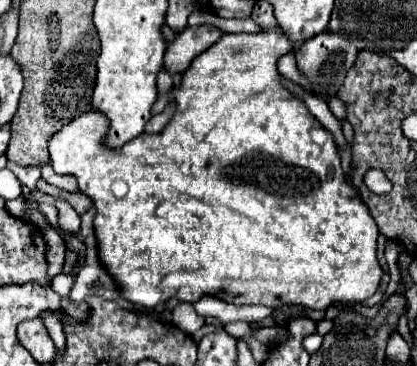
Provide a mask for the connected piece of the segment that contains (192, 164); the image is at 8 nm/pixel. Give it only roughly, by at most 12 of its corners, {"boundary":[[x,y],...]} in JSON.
{"boundary":[[193,59],[161,133],[49,139],[125,299],[363,303],[377,225],[281,83]]}

